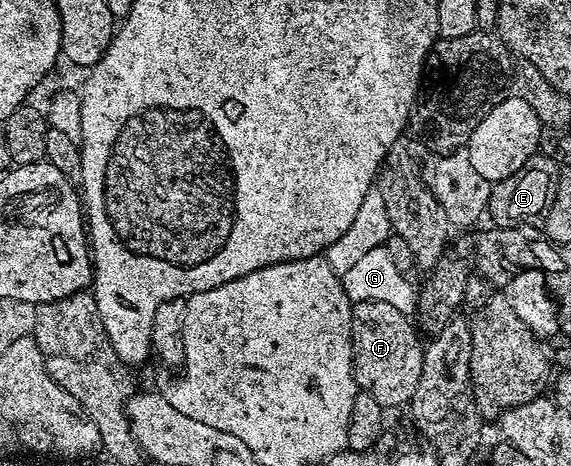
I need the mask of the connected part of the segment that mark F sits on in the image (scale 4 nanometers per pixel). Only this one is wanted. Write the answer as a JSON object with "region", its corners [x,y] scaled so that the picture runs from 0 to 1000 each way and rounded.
{"region":[[[620,648],[615,659],[615,788],[622,796],[623,828],[653,848],[664,869],[711,871],[730,830],[730,813],[737,813],[744,740],[739,730],[734,734],[732,721],[722,682],[685,650]]]}

